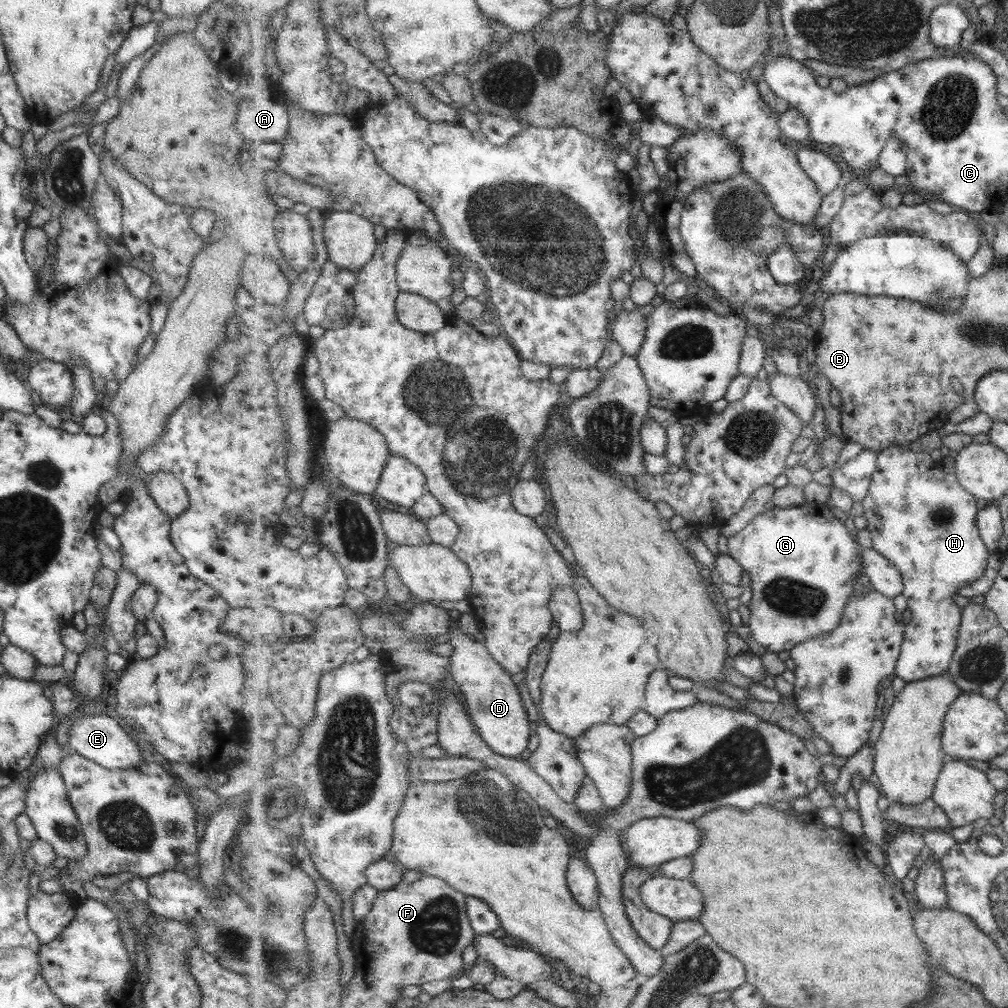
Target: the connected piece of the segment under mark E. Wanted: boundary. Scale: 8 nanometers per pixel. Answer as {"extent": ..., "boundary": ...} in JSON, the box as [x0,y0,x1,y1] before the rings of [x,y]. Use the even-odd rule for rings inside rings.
{"extent":[67,715,151,770],"boundary":[[[87,715],[73,721],[68,730],[67,742],[75,753],[107,770],[144,769],[151,764],[148,758],[144,759],[137,743],[123,731],[117,721],[107,715]]]}

